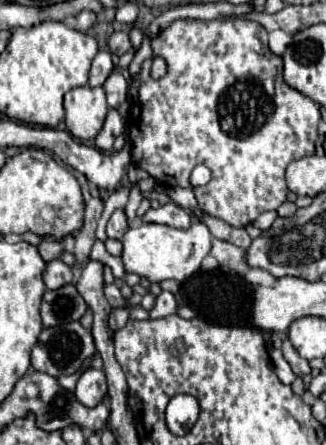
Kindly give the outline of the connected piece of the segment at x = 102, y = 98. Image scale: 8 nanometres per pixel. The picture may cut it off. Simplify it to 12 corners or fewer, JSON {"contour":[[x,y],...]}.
{"contour":[[100,86],[64,96],[66,128],[92,142],[108,112]]}

